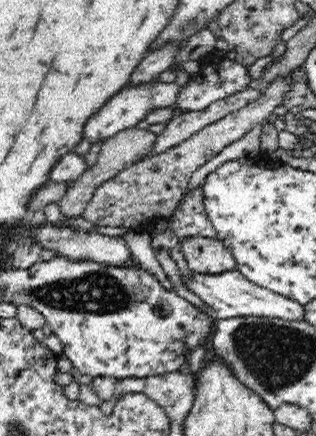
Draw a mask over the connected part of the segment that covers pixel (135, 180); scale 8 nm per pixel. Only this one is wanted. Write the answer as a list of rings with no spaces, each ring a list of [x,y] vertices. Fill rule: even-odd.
[[[288,71],[286,75],[278,75],[276,79],[264,83],[258,97],[242,109],[233,111],[222,119],[207,125],[168,151],[119,171],[112,179],[96,187],[90,203],[82,212],[82,217],[92,220],[92,223],[96,225],[128,229],[138,227],[140,223],[148,219],[156,221],[160,218],[170,219],[185,195],[192,173],[218,155],[232,141],[240,139],[258,123],[271,117],[274,109],[283,105],[285,95],[291,90],[296,80],[293,77],[293,71]]]

